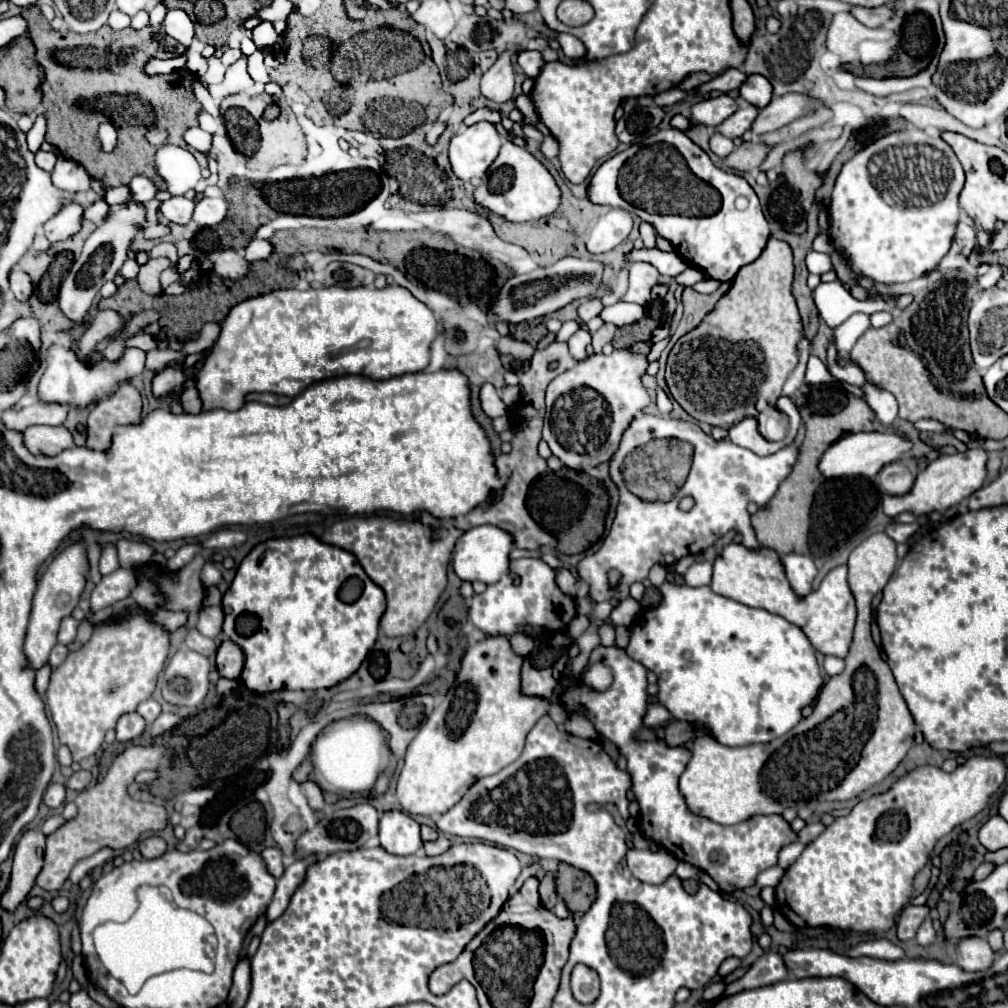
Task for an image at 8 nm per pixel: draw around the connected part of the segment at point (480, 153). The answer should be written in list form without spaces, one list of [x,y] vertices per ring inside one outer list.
[[[477,122],[451,138],[449,160],[461,180],[481,178],[501,148],[501,136],[489,122]]]

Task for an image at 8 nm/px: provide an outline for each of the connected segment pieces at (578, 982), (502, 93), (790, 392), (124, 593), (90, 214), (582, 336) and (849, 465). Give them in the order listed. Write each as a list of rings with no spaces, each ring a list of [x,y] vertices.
[[[577,964],[571,974],[571,990],[577,1002],[589,1004],[599,996],[599,976],[585,964]]]
[[[507,52],[499,54],[497,62],[481,78],[481,94],[493,102],[507,102],[513,96],[515,68]]]
[[[801,338],[801,342],[799,342],[799,364],[795,369],[788,380],[785,382],[782,396],[790,396],[794,399],[793,395],[797,394],[797,390],[804,383],[804,376],[806,371],[806,365],[809,358],[809,348],[807,348],[809,344],[807,344],[807,340],[805,338]]]
[[[119,568],[109,576],[103,576],[101,582],[95,586],[95,590],[91,592],[89,604],[91,604],[91,612],[103,610],[123,598],[127,598],[131,594],[131,590],[137,584],[137,576],[133,570],[125,570]]]
[[[97,198],[95,202],[85,204],[85,220],[93,220],[93,222],[101,222],[101,218],[105,218],[105,214],[109,214],[109,204],[103,198]]]
[[[577,330],[577,332],[569,338],[569,342],[567,342],[569,352],[571,352],[577,360],[581,360],[581,358],[587,356],[587,352],[585,352],[587,344],[591,344],[591,334],[585,332],[585,330]]]
[[[849,432],[843,434],[825,454],[819,462],[819,472],[825,478],[843,478],[843,476],[875,476],[885,464],[899,460],[905,452],[913,448],[913,442],[899,432]]]

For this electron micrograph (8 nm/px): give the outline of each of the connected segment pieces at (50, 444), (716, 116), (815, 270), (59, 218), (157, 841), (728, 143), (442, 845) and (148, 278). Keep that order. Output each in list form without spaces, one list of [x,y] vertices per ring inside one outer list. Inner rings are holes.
[[[29,426],[25,432],[25,446],[33,454],[55,456],[65,448],[73,446],[73,434],[65,426]]]
[[[729,94],[697,102],[691,108],[691,120],[705,126],[717,126],[737,110],[737,102]]]
[[[809,250],[807,254],[807,270],[811,274],[825,274],[831,270],[831,260],[827,254],[821,254],[821,252],[815,252],[815,250]]]
[[[67,204],[61,212],[57,212],[45,224],[45,236],[49,242],[59,242],[73,236],[81,228],[81,212],[83,208],[79,204]]]
[[[151,836],[151,838],[145,838],[141,844],[139,844],[139,852],[143,854],[143,858],[157,858],[161,856],[163,852],[167,850],[167,842],[159,836]]]
[[[713,134],[711,136],[711,152],[717,154],[719,158],[725,158],[733,148],[735,148],[733,140],[729,140],[729,138],[721,136],[721,134]]]
[[[439,836],[435,842],[425,844],[425,854],[427,856],[437,856],[437,854],[443,854],[445,850],[449,850],[449,846],[451,846],[451,842],[445,836]]]
[[[149,258],[149,262],[143,264],[137,274],[137,284],[141,286],[141,290],[143,292],[159,292],[159,286],[161,286],[159,276],[165,268],[169,268],[167,258]]]

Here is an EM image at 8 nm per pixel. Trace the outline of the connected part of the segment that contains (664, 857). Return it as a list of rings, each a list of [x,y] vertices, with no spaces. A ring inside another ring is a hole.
[[[629,848],[627,850],[627,868],[629,872],[647,884],[661,884],[667,876],[671,876],[675,872],[677,860],[667,852],[667,850],[637,850],[637,848]]]

